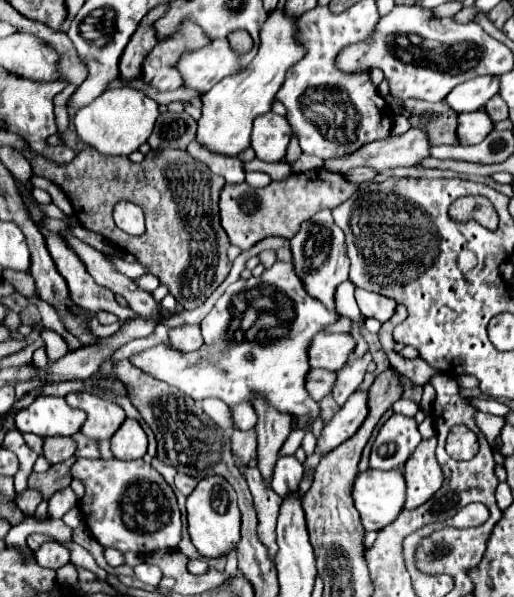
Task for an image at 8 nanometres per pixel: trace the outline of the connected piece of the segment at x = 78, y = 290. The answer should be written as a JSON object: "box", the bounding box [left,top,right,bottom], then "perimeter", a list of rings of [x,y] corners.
{"box":[42,230,136,322],"perimeter":[[[42,230],[44,238],[46,238],[46,246],[48,252],[58,268],[58,272],[64,276],[68,290],[72,294],[72,302],[76,302],[76,306],[90,310],[92,314],[96,314],[98,310],[108,310],[112,314],[116,314],[122,322],[136,316],[130,308],[122,308],[118,306],[118,302],[114,300],[112,290],[98,286],[94,282],[94,278],[86,272],[84,264],[78,260],[78,256],[66,246],[66,242],[62,240],[60,234],[56,232],[46,232]]]}

